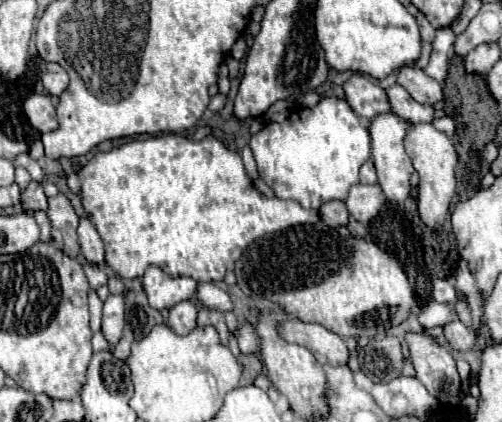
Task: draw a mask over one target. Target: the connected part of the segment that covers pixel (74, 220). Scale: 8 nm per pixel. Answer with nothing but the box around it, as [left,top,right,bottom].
[48,193,80,257]

